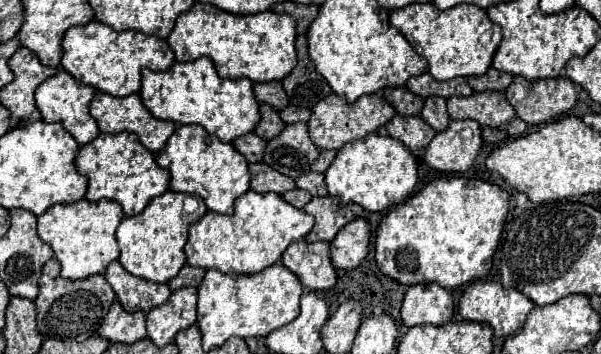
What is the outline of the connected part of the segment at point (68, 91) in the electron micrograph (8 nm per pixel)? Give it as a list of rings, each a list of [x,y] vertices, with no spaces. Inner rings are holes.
[[[58,71],[56,75],[48,77],[38,89],[36,89],[36,107],[40,109],[42,113],[42,119],[48,121],[48,123],[56,123],[56,121],[62,121],[66,131],[80,143],[80,145],[86,145],[90,141],[94,141],[98,135],[100,135],[100,129],[98,129],[98,123],[94,121],[94,117],[90,115],[88,111],[88,105],[90,101],[94,99],[96,95],[96,89],[92,89],[92,85],[84,85],[80,81],[76,81],[70,73],[66,71]]]

